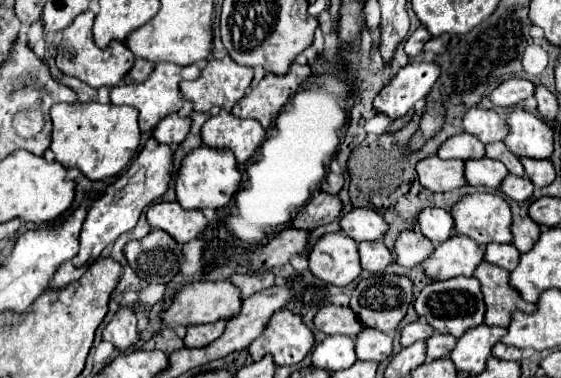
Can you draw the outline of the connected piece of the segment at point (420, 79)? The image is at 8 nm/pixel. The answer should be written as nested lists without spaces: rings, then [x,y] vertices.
[[[411,62],[401,68],[389,84],[375,96],[373,108],[391,120],[405,116],[419,100],[423,100],[439,78],[441,68],[435,62]]]

